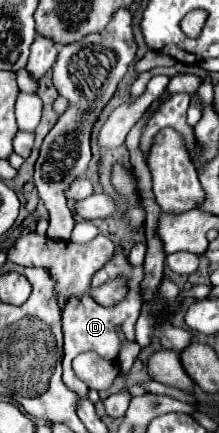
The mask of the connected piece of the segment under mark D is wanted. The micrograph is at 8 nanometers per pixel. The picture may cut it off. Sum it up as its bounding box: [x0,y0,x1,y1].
[62,251,142,397]

